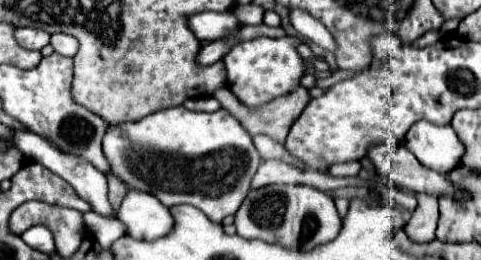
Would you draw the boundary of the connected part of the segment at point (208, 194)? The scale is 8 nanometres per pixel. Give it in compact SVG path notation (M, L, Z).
M172 107L152 113L136 123L110 125L104 135L104 155L110 161L112 173L128 183L132 189L146 191L158 197L166 207L180 203L198 207L208 219L220 223L226 215L234 215L250 191L250 181L260 165L260 155L252 143L246 129L226 111L218 109L214 113L196 113L184 107Z

